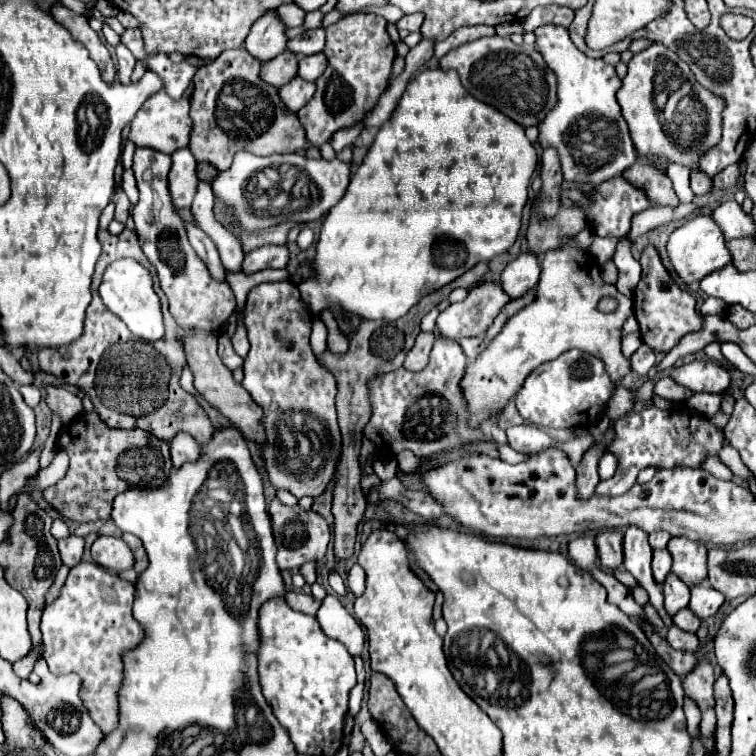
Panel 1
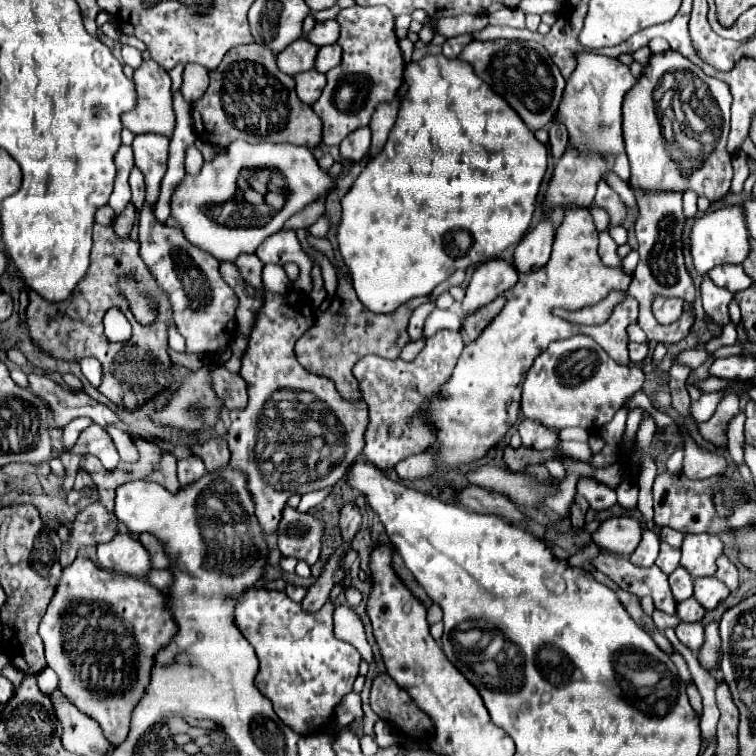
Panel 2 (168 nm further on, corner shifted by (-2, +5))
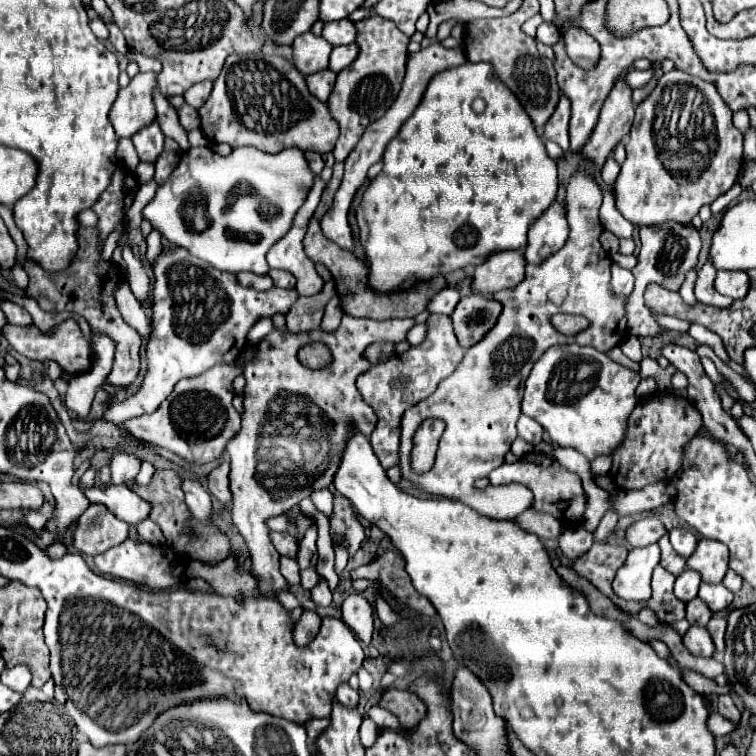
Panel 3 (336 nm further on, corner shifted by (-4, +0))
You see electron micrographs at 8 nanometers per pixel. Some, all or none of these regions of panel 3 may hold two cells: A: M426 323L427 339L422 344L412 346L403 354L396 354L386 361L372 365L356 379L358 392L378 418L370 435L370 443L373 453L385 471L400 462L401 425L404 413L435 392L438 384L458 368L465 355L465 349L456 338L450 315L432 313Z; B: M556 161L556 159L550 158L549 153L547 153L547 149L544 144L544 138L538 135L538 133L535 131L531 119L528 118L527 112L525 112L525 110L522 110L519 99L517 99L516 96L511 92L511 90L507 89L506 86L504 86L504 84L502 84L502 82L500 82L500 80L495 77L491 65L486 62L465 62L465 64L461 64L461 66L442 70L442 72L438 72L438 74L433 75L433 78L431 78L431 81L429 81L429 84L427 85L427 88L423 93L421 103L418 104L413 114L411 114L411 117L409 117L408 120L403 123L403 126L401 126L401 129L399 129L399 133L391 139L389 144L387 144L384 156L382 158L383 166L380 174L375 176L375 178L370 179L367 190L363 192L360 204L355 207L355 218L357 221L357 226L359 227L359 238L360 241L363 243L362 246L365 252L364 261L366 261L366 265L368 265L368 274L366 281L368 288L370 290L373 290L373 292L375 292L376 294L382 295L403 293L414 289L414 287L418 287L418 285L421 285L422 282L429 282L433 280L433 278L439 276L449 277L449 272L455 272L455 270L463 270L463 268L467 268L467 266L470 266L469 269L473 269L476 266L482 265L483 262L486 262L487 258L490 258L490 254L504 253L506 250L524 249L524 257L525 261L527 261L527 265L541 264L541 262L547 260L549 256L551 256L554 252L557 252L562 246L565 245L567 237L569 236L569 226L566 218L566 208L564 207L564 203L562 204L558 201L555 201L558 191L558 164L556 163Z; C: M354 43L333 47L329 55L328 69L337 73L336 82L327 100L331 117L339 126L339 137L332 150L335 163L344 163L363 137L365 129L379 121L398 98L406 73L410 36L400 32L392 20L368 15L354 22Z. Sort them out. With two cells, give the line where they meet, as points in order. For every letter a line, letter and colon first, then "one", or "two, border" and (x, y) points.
A: one
B: two, border (554, 201), (529, 227), (525, 248)
C: two, border (354, 43), (358, 50), (357, 55), (351, 63), (337, 73)

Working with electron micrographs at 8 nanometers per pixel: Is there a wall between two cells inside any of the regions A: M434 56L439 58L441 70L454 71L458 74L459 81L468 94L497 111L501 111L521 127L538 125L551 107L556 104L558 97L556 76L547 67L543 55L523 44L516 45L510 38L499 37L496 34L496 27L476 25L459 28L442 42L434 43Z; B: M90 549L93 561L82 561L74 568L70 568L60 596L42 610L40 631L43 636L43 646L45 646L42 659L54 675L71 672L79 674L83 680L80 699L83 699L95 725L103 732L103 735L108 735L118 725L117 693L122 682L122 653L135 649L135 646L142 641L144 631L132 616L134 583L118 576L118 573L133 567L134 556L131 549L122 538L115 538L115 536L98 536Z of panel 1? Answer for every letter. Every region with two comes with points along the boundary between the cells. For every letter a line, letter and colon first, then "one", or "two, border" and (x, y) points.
A: two, border (495, 33), (490, 36), (466, 41), (447, 51), (439, 59)
B: two, border (93, 561), (105, 569), (117, 573)

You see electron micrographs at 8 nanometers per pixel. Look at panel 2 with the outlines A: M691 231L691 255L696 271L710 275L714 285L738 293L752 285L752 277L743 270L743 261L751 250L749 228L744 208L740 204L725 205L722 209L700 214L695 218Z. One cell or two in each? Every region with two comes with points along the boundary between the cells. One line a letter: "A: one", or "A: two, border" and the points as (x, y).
A: two, border (741, 264), (719, 264), (711, 268), (708, 273)

